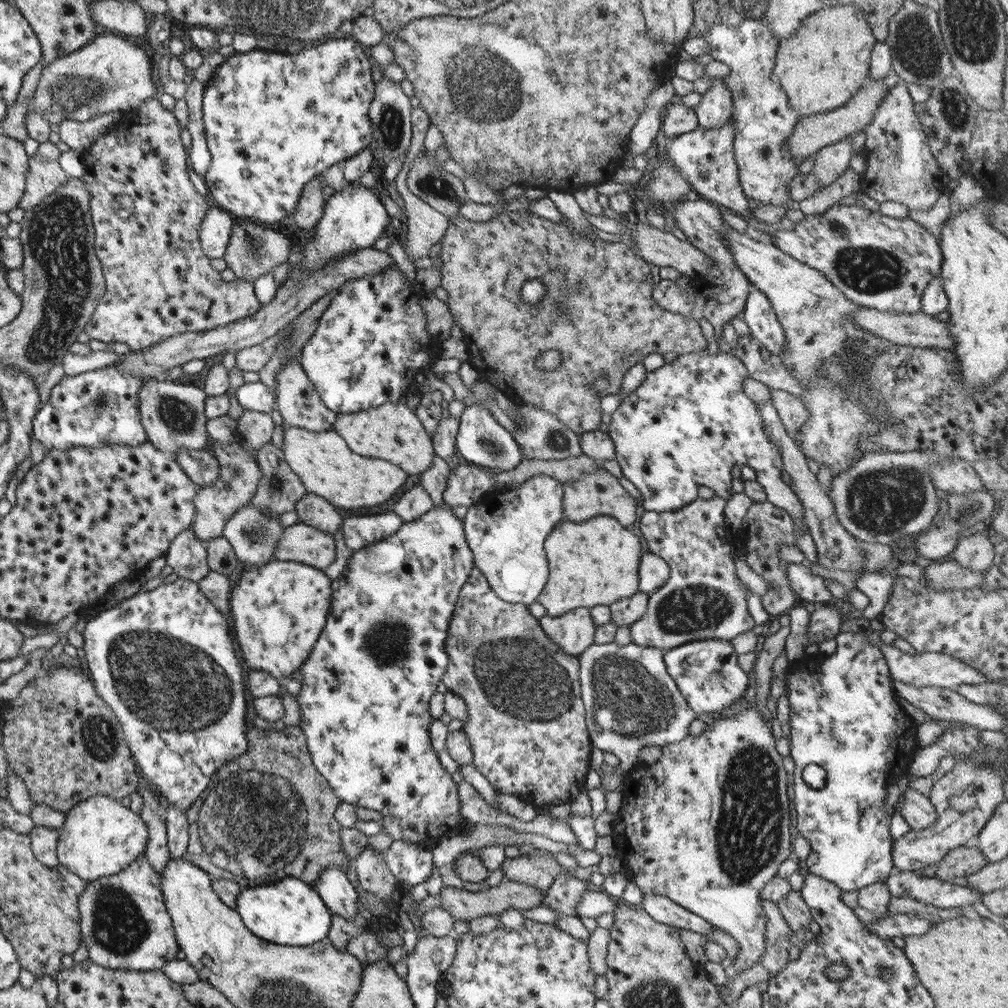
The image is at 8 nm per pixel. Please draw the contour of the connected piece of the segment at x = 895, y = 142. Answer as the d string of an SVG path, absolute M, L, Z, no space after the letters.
M898 83L891 87L880 100L878 107L870 123L862 130L866 138L862 146L863 154L866 156L866 167L860 174L859 190L878 203L893 200L893 202L904 204L908 209L926 211L939 198L939 194L945 189L949 178L938 167L937 161L931 154L926 143L926 133L915 117L914 102L906 84Z

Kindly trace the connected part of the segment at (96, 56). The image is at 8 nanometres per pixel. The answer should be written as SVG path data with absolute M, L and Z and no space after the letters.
M114 33L95 36L77 52L43 65L27 110L37 110L53 130L63 120L83 122L109 112L135 110L146 98L159 97L151 82L149 63L132 39Z

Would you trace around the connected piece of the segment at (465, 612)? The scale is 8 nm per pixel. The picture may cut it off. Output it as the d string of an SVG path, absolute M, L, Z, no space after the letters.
M474 566L470 570L461 591L454 604L454 611L450 618L444 649L448 656L448 663L445 672L440 678L446 686L447 691L451 691L463 700L465 703L468 718L461 728L464 736L470 742L472 750L473 766L487 779L487 782L496 792L503 794L513 794L525 803L529 803L533 808L545 807L555 803L556 800L570 802L575 795L578 795L584 789L584 780L587 771L590 769L588 760L592 746L584 719L584 704L580 699L580 682L578 679L578 657L565 654L542 630L538 620L528 611L527 605L511 604L497 598L489 585L483 573Z

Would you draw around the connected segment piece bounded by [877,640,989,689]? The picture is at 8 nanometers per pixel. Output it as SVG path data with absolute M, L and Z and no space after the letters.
M878 641L877 646L886 660L888 673L899 682L906 682L909 686L937 686L939 688L955 688L960 684L979 684L989 682L980 672L967 666L964 662L951 658L947 654L939 652L922 652L917 654L903 654L893 644Z

